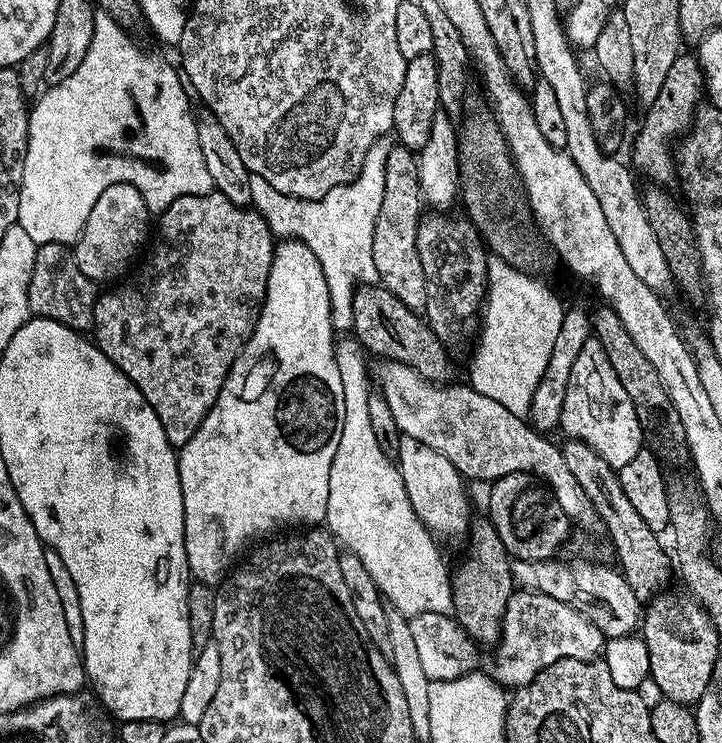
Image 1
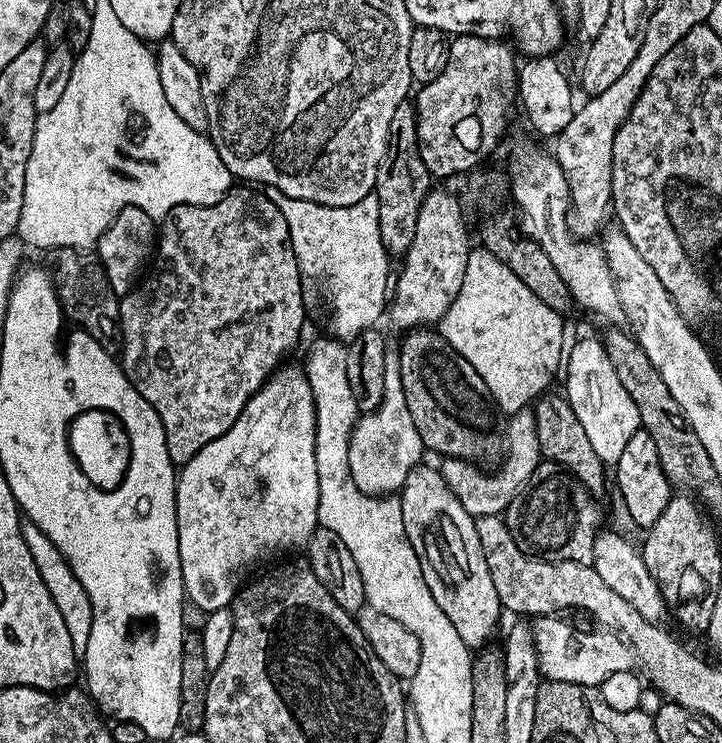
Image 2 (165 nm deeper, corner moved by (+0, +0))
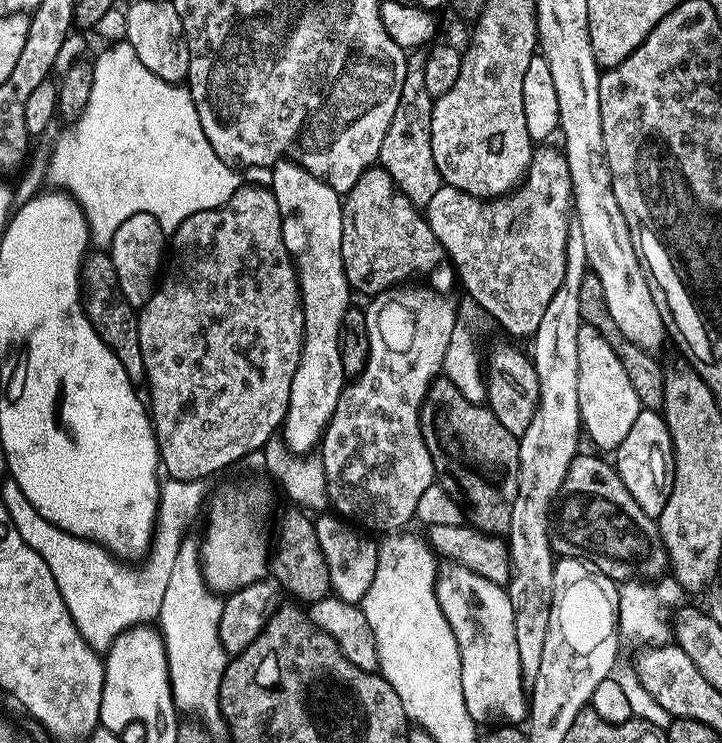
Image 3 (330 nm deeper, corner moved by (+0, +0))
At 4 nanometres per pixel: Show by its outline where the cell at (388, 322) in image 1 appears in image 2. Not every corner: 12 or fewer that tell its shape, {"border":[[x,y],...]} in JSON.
{"border":[[431,327],[398,351],[425,449],[490,459],[501,417],[478,370]]}

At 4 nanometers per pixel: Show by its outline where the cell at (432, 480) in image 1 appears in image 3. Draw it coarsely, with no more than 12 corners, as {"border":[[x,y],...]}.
{"border":[[444,562],[436,597],[477,726],[523,725],[507,587]]}

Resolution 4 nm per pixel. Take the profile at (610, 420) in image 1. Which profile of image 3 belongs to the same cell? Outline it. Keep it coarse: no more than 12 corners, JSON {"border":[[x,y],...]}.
{"border":[[578,330],[583,431],[611,453],[642,405],[610,342]]}

